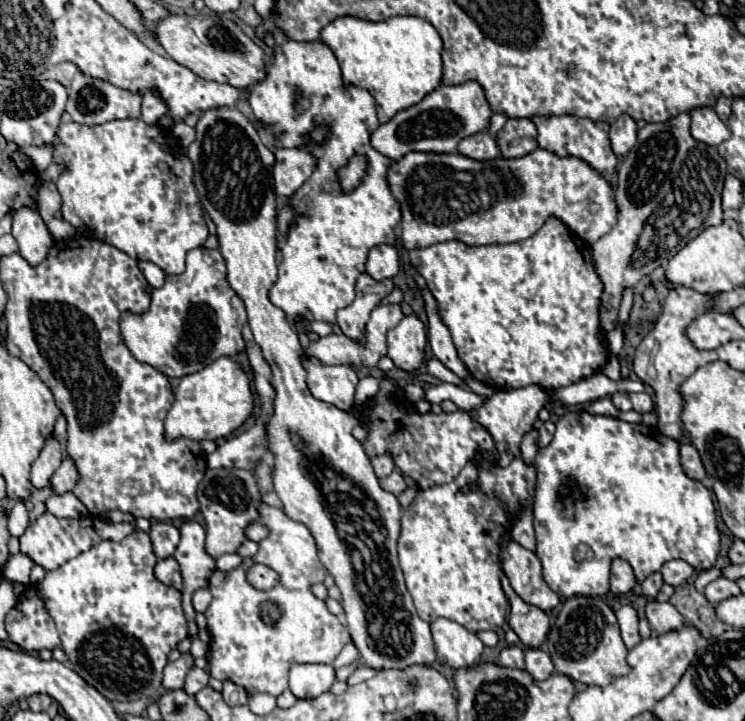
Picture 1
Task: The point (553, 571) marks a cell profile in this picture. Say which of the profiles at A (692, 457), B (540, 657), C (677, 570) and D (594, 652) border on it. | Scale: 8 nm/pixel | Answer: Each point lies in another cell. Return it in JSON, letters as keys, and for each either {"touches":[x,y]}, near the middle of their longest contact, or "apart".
{"A":{"touches":[683,468]},"B":"apart","C":{"touches":[680,559]},"D":{"touches":[585,595]}}

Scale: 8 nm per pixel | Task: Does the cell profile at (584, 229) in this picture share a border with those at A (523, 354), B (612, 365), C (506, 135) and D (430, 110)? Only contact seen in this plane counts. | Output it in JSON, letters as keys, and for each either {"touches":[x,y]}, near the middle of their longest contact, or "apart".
{"A":{"touches":[508,242]},"B":"apart","C":{"touches":[521,156]},"D":{"touches":[424,152]}}

